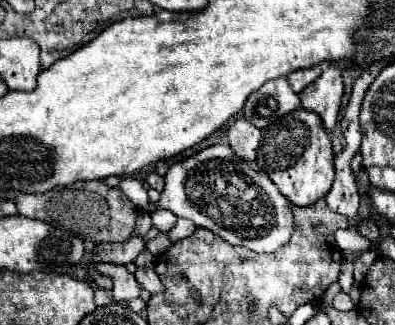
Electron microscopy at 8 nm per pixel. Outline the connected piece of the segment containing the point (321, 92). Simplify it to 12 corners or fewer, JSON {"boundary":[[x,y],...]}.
{"boundary":[[335,66],[299,92],[301,106],[337,124],[343,78]]}

